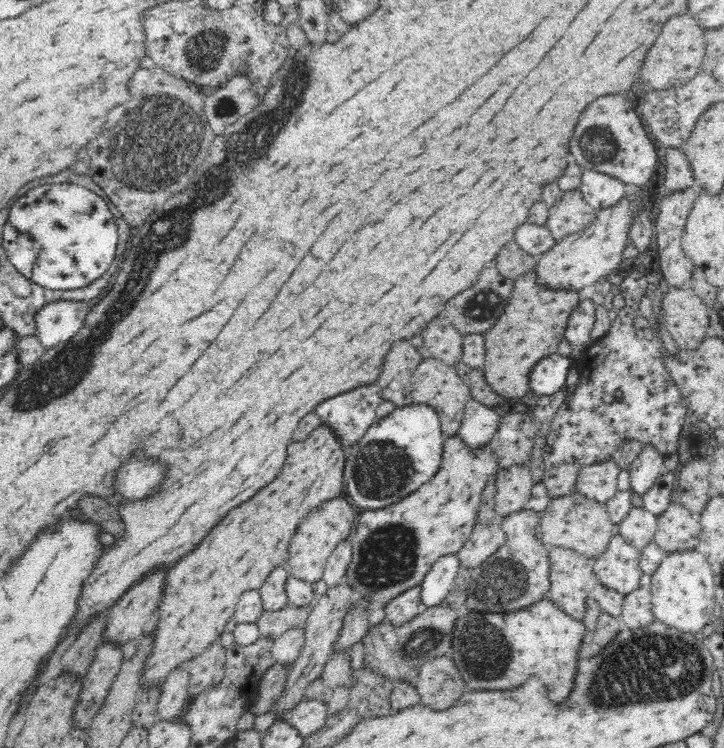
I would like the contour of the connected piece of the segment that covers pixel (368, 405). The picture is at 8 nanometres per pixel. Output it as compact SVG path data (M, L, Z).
M374 384L360 386L324 399L316 406L316 414L349 450L378 420L375 412L382 399Z

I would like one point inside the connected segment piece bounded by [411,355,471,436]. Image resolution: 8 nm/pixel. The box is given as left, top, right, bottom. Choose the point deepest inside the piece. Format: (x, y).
(437, 384)

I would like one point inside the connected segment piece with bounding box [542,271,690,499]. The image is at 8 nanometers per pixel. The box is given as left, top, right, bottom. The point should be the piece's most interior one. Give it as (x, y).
(625, 392)

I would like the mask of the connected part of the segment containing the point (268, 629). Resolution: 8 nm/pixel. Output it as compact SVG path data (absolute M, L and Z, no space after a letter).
M289 604L277 611L263 611L255 623L260 635L274 640L291 628L306 626L308 615L308 608Z

